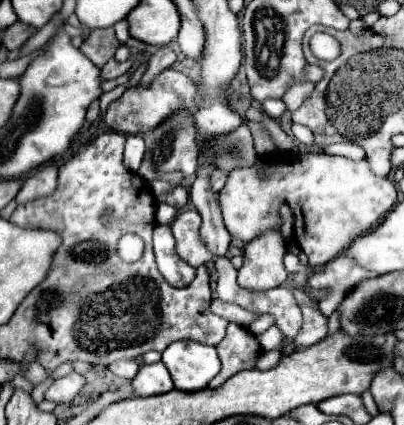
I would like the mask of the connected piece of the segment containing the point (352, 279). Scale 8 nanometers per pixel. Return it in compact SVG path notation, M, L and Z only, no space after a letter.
M338 256L330 264L326 264L322 268L316 268L314 274L308 278L308 284L310 284L310 288L328 288L328 290L332 290L330 296L326 296L326 298L322 298L318 302L318 308L326 316L330 316L342 304L342 300L362 280L376 278L376 276L378 276L376 272L364 270L362 266L358 266L354 258L350 258L350 256Z

